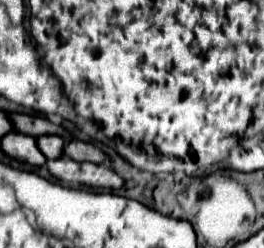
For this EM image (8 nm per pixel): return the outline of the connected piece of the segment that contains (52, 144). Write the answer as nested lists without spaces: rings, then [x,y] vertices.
[[[40,135],[36,137],[36,145],[44,153],[46,159],[56,159],[62,155],[64,139],[60,135]]]

